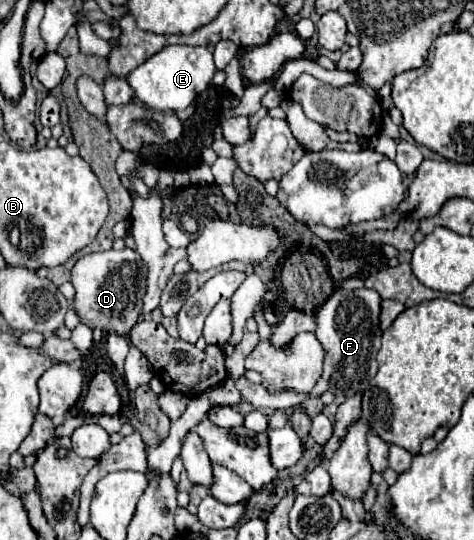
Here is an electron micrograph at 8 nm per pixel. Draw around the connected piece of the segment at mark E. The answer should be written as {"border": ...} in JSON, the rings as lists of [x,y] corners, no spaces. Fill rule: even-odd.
{"border":[[[167,45],[135,71],[131,71],[127,81],[133,87],[135,97],[147,107],[157,111],[183,111],[199,93],[207,89],[213,75],[215,65],[211,49],[191,45]]]}

